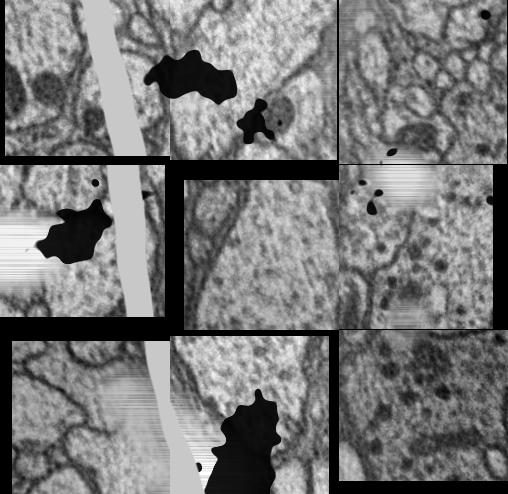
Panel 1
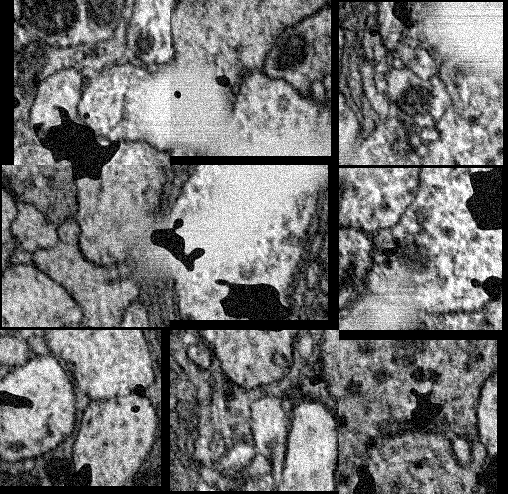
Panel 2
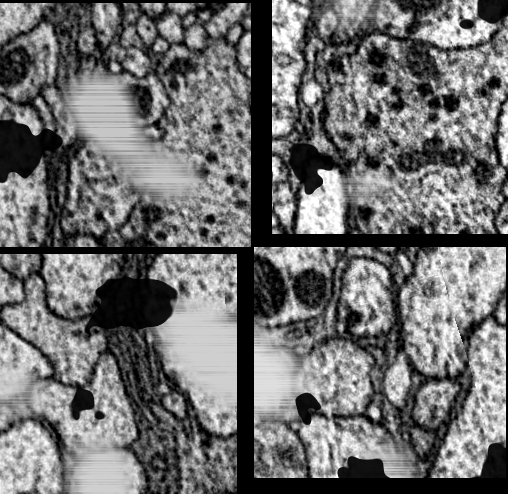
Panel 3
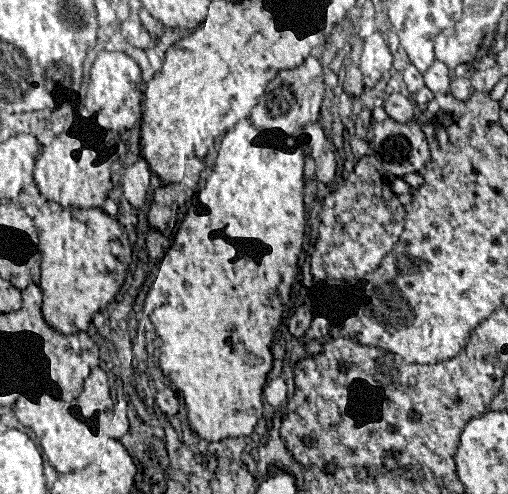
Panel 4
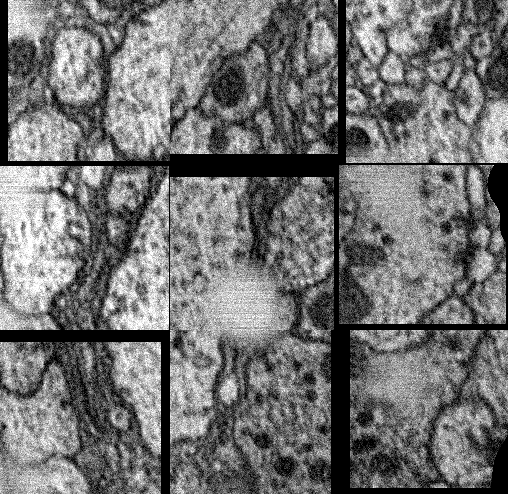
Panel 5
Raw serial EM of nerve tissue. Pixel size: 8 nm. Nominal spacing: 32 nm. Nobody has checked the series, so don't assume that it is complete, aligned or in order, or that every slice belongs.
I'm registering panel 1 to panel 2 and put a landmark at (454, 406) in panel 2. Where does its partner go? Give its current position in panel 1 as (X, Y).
(482, 418)

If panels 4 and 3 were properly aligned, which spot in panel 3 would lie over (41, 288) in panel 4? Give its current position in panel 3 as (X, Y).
(44, 275)

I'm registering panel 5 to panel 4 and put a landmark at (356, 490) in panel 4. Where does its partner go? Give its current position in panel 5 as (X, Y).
(311, 486)

